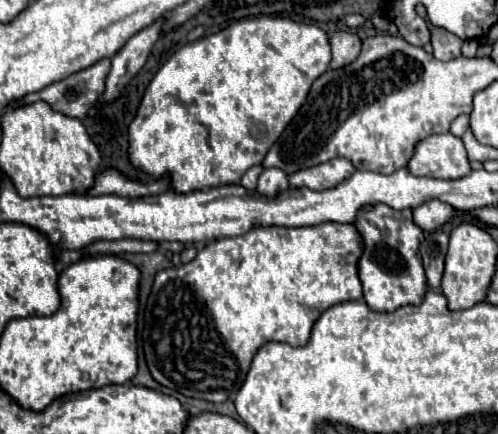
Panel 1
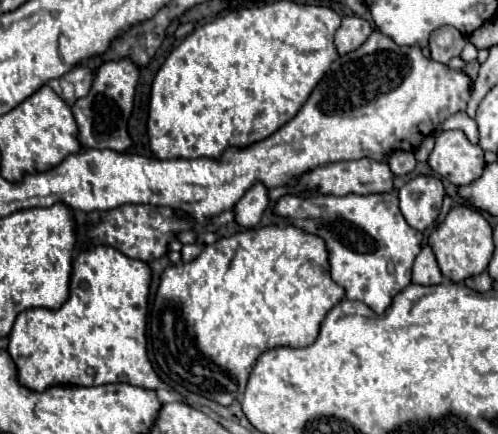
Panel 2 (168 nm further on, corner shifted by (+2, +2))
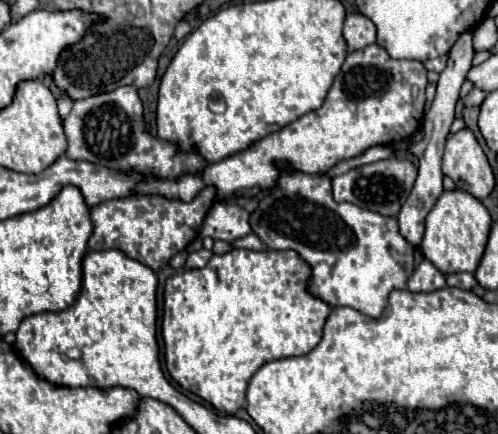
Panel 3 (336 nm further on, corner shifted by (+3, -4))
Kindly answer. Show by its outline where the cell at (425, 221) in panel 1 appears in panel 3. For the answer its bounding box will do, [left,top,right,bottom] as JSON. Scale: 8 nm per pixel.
[398,30,474,246]

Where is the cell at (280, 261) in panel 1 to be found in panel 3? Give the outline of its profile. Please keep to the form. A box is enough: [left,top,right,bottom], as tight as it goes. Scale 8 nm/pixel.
[162,250,330,414]

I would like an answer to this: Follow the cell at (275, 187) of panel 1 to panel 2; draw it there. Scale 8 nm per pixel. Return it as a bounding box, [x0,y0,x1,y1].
[235,182,269,228]

